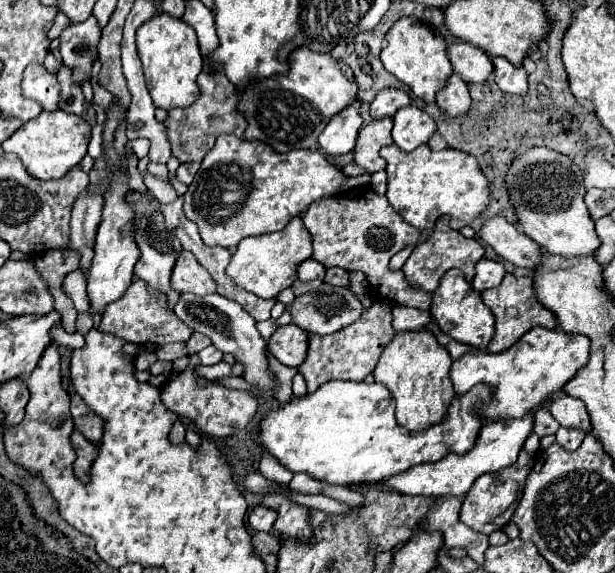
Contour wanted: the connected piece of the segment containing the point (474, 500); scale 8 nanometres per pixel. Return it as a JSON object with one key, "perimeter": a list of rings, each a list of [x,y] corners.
{"perimeter":[[[525,450],[519,452],[519,458],[515,464],[507,466],[507,468],[501,468],[493,474],[483,474],[479,476],[471,490],[465,494],[465,500],[463,500],[463,506],[461,506],[461,512],[459,512],[459,520],[463,524],[467,524],[469,528],[473,528],[475,532],[483,532],[483,534],[491,534],[493,530],[497,530],[499,526],[489,526],[497,516],[501,516],[517,498],[519,498],[519,482],[517,482],[517,476],[515,474],[529,474],[531,470],[531,464],[533,464],[533,458],[531,454],[527,454]]]}

